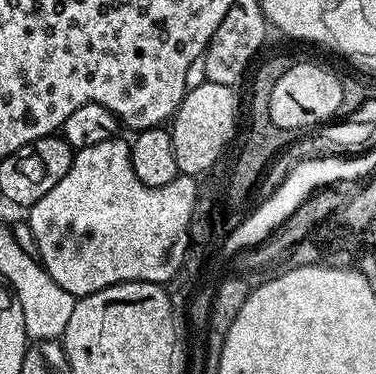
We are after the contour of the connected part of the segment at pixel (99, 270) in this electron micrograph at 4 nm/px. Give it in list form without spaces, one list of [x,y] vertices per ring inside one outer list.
[[[124,137],[76,151],[66,177],[62,177],[46,197],[27,208],[26,222],[30,225],[30,233],[34,233],[38,258],[50,277],[54,277],[66,293],[77,297],[93,295],[115,283],[163,285],[186,259],[184,246],[190,243],[188,226],[198,202],[196,183],[193,176],[177,174],[174,181],[161,187],[142,185],[142,181],[138,181],[138,173],[134,173],[129,140],[124,140]]]

